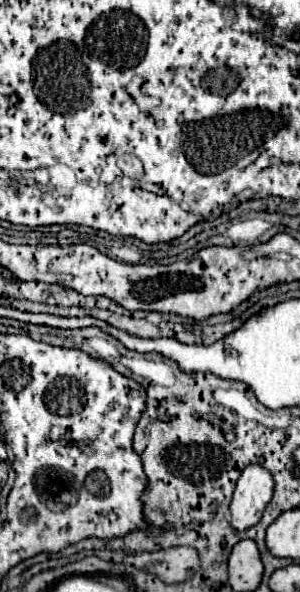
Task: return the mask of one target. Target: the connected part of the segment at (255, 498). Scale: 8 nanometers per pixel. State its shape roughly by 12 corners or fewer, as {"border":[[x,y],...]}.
{"border":[[261,465],[243,469],[231,525],[259,523],[275,493],[273,475]]}

